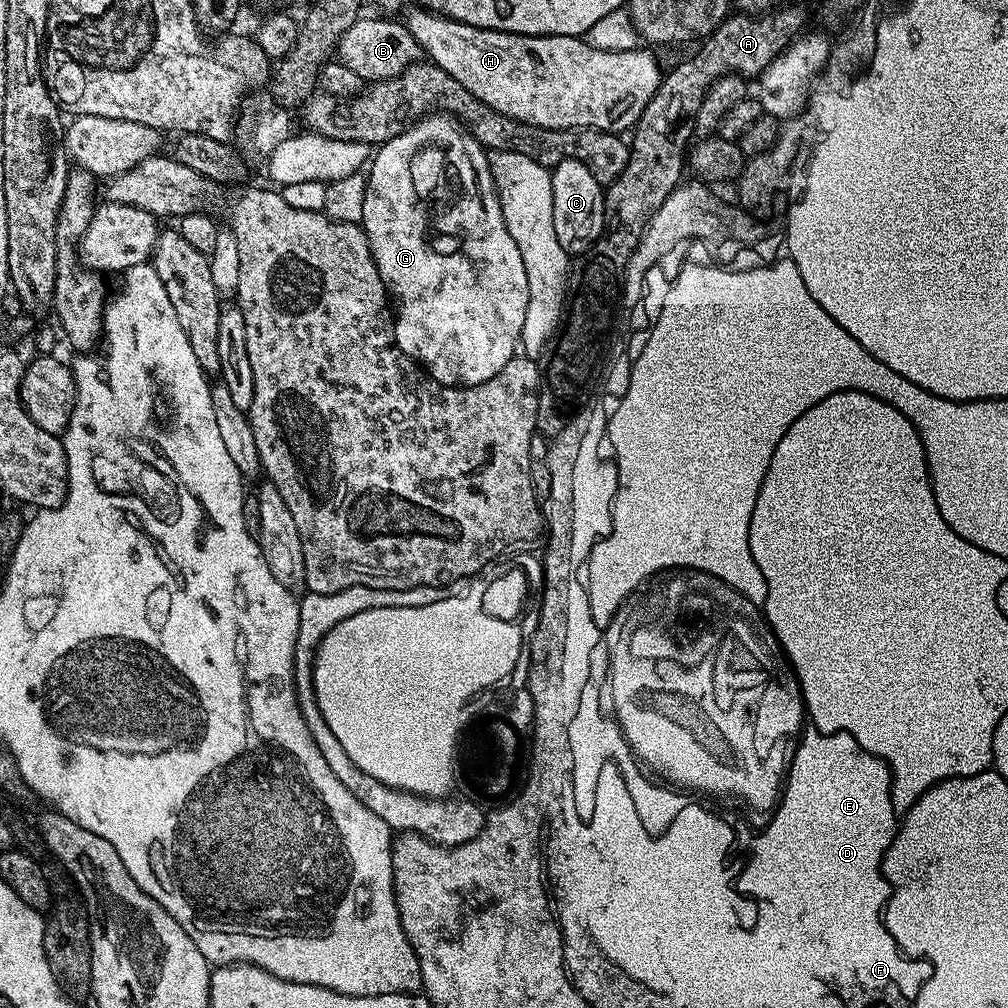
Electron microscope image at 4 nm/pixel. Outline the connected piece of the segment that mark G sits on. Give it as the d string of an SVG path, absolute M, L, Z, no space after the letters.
M440 116L428 118L415 124L412 129L398 134L398 138L390 138L375 149L370 167L366 172L368 189L366 202L362 206L362 227L372 251L372 258L378 268L378 274L382 278L384 287L388 289L389 297L394 301L394 343L410 359L423 366L427 375L439 384L467 386L481 384L494 378L494 374L498 374L498 370L502 370L502 366L506 366L506 362L510 362L513 356L517 355L521 347L522 322L526 322L528 279L522 254L504 225L500 213L500 201L495 195L490 194L489 189L487 192L486 189L480 188L479 182L476 181L476 168L472 165L467 150L463 148L465 137L463 135L460 137L455 127L457 128L457 125L451 119Z

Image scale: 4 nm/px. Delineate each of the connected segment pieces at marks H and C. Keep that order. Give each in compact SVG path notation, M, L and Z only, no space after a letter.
M427 10L415 11L406 17L406 23L410 34L414 34L416 41L423 46L425 57L442 70L446 70L446 74L450 74L450 78L454 78L454 82L462 82L462 86L466 86L466 90L470 90L470 94L474 94L474 98L486 102L486 106L490 106L494 110L498 110L518 122L526 122L539 128L598 128L602 132L620 134L623 133L623 128L631 129L635 125L636 121L640 119L641 114L646 110L646 106L655 98L656 92L660 88L660 81L662 79L660 64L648 52L640 52L641 50L607 52L606 50L590 47L587 39L578 36L519 36L513 32L475 28L472 24L463 24L457 20L449 20L447 16L437 16L435 13Z
M563 160L555 168L551 169L552 174L552 193L554 194L554 234L558 238L558 243L562 245L562 250L568 253L569 257L576 258L583 254L591 253L592 247L596 245L596 241L600 239L604 232L604 193L605 185L598 182L598 178L594 178L594 174L590 174L590 170L586 170L586 166L577 160Z

